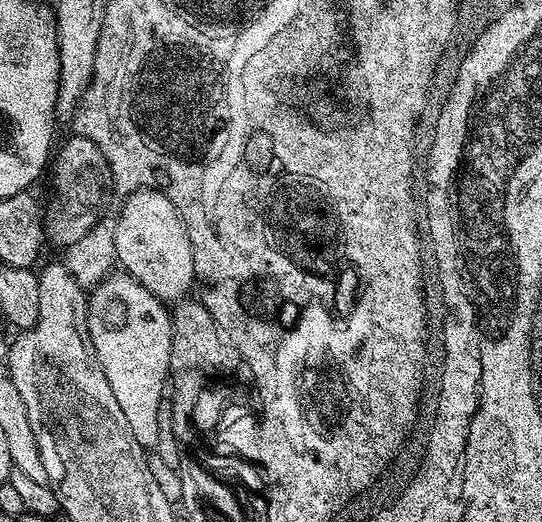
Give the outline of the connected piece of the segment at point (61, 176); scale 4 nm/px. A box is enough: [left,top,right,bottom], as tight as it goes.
[43,136,111,248]

